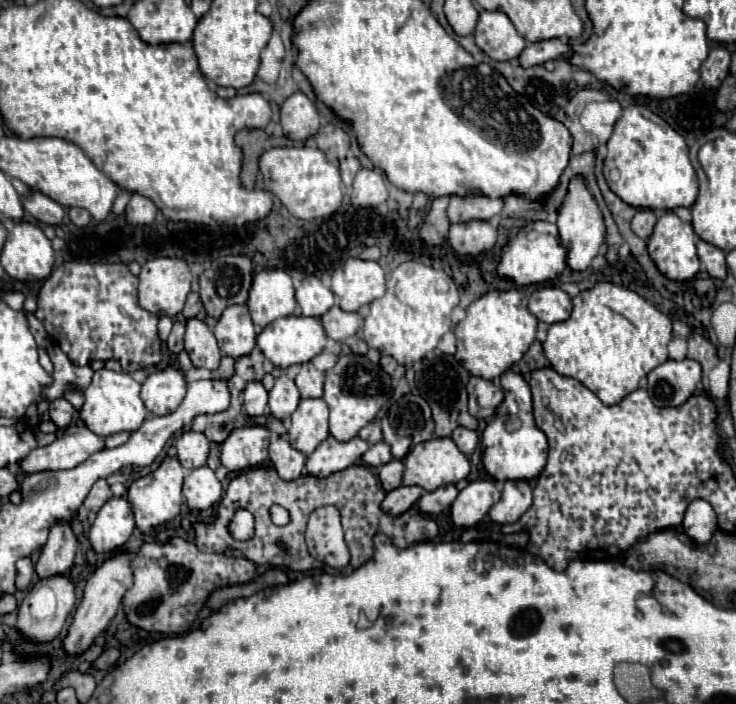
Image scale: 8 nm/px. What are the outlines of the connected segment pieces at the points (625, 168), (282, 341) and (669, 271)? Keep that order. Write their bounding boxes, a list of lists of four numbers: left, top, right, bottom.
[[604,104,698,209],[256,317,326,369],[648,211,700,281]]

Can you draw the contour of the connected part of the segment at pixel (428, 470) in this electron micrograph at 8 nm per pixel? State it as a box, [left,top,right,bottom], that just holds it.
[402,437,470,491]

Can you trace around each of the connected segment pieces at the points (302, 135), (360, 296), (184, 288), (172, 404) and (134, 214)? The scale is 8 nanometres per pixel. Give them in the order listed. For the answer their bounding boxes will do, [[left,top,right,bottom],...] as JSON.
[[280,93,320,141],[332,257,386,311],[138,257,192,317],[142,367,186,415],[126,193,156,225]]

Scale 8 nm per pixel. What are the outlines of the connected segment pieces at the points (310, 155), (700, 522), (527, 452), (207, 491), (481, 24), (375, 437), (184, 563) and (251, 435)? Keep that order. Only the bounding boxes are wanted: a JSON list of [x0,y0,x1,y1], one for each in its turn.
[[260,147,342,221],[682,499,718,543],[480,369,548,483],[184,465,222,509],[474,11,526,61],[358,421,382,445],[122,537,254,635],[222,425,270,471]]

